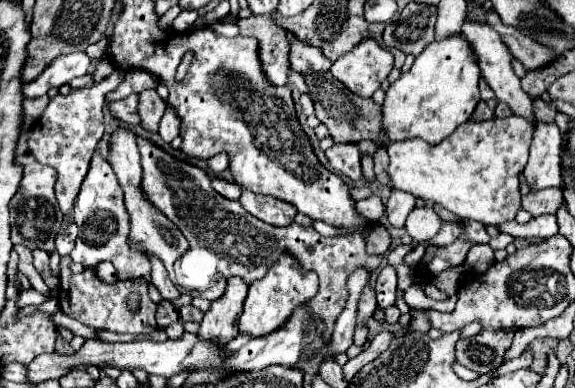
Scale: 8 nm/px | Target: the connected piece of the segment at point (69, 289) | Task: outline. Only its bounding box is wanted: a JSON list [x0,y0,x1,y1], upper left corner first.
[59,259,157,335]

